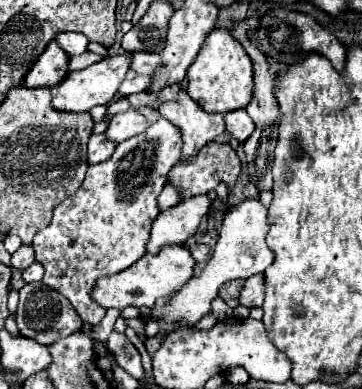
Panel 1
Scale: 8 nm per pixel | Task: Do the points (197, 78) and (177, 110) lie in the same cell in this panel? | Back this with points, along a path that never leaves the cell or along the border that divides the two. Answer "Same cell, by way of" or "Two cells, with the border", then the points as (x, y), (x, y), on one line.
Two cells, with the border (185, 87), (188, 95), (204, 111), (219, 113), (224, 116)

